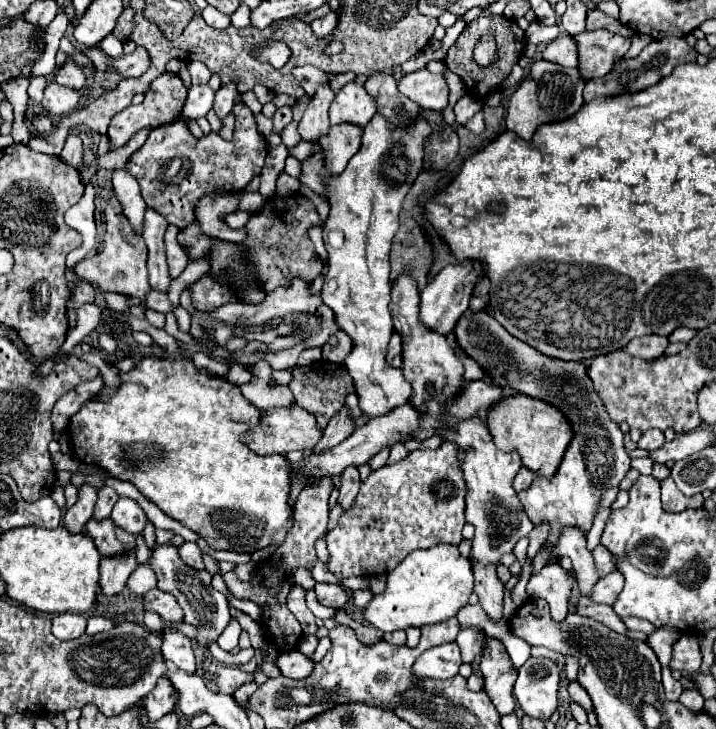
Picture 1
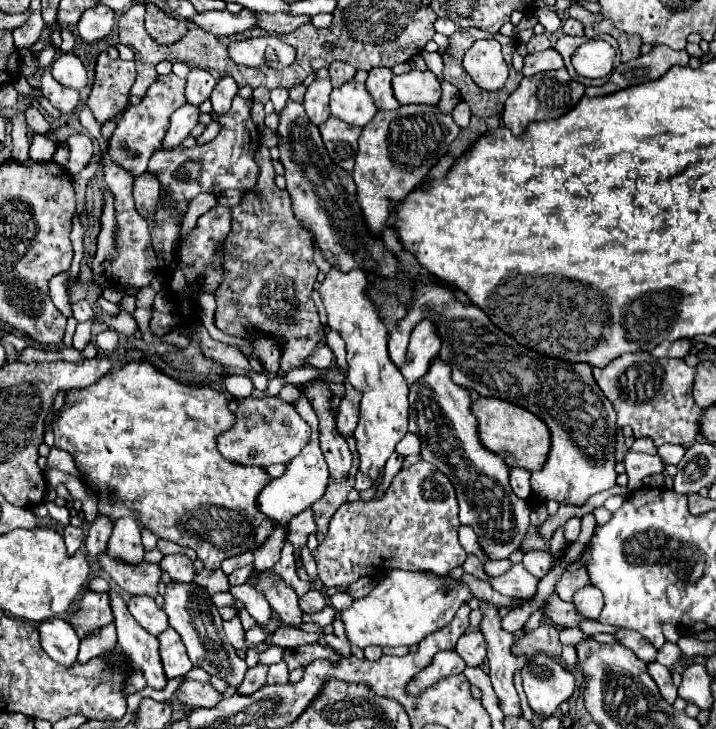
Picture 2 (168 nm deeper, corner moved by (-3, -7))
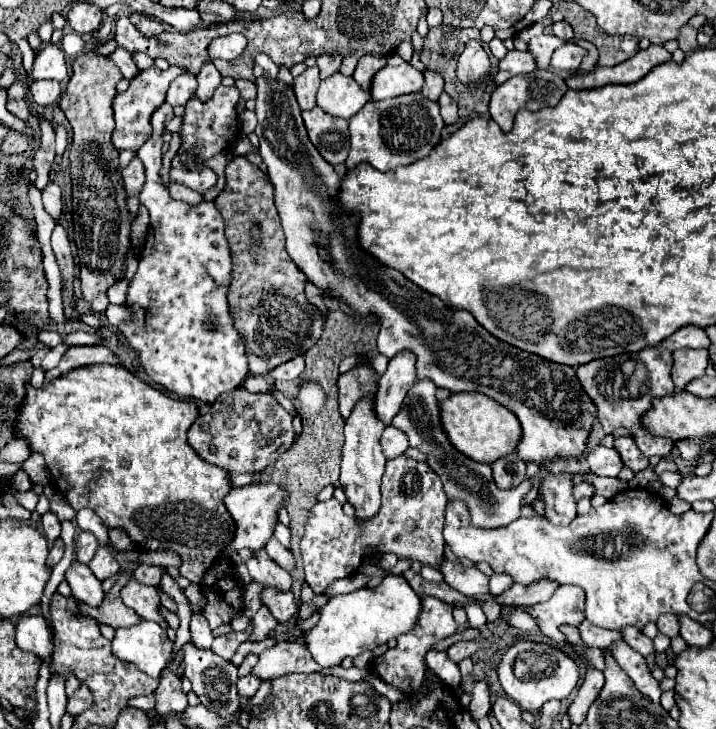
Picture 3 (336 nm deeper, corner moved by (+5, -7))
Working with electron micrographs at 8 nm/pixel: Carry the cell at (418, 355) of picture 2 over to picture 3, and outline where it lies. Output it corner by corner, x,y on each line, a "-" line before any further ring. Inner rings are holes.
400,352
388,362
386,372
378,380
378,392
374,396
374,412
384,424
392,424
392,418
400,410
406,392
416,384
416,358
412,352

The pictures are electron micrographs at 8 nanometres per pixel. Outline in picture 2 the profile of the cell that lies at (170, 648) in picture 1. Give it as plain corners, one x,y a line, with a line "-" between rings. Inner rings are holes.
168,628
158,636
160,640
160,656
164,664
164,672
168,678
186,676
192,670
192,662
186,656
186,648
182,648
182,638
174,628

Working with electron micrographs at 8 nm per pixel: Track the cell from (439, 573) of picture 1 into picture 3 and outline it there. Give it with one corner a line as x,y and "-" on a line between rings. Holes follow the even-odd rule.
386,576
378,588
362,588
328,598
326,606
322,606
318,614
318,624
302,632
302,644
306,644
308,652
322,668
332,668
348,656
356,658
366,650
386,644
390,638
410,632
420,614
420,596
402,576

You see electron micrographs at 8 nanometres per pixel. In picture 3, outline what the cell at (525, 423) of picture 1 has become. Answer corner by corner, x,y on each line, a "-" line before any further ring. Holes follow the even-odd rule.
478,392
450,394
446,400
440,402
440,412
442,412
442,428
448,440
454,442
454,448
458,448
458,452
476,462
492,464
500,456
514,452
520,440
518,418
508,408
498,404
496,400
490,400
484,394

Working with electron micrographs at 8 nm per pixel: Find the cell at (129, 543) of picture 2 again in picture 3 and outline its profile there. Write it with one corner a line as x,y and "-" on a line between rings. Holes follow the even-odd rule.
104,546
98,548
98,552
94,554
94,558
92,558
92,562
90,562
88,566
90,566
92,574
94,574
100,582
104,582
106,578
112,578
112,576
118,572
118,562
116,562
114,556
110,554
110,548
104,548

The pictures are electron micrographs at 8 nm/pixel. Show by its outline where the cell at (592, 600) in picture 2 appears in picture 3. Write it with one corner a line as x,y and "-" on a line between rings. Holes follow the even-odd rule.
558,586
548,602
528,606
530,614
544,636
552,636
560,624
580,624
585,619
585,592
578,586

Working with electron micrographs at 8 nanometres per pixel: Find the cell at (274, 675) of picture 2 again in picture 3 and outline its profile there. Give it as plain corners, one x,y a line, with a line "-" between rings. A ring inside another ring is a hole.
248,674
248,676
244,676
244,678
238,678
238,684
236,684
238,694
240,694
242,698
252,698
252,696
256,694
260,682
262,682
262,680
256,678
256,676
252,676
252,674

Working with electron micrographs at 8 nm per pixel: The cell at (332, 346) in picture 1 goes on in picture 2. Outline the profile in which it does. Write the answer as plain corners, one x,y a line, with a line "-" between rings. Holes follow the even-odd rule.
322,346
322,348
316,348
312,352
312,356
306,358
308,364
316,366
316,368
330,368
332,366
332,360
334,360
334,352
330,346

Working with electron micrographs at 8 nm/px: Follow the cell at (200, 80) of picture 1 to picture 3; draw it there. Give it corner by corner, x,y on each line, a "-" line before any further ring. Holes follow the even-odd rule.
182,74
178,78
172,80
168,92
166,92
166,102
170,106
178,106
178,104
186,104
196,92
196,76
194,74

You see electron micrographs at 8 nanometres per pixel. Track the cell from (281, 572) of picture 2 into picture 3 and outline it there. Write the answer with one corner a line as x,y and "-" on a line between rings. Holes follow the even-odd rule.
250,484
242,488
232,488
224,498
224,506
230,512
236,524
236,530
234,530
234,540
226,544
226,548
222,548
222,554
232,556
243,548
254,551
264,549
268,538
274,534
274,524
278,520
276,510
282,508
284,498
286,498
286,492
276,484

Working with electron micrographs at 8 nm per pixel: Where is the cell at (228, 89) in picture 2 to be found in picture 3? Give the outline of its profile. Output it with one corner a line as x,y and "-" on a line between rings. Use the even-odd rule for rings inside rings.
206,62
202,66
202,70
196,74
196,80
198,80
198,88
196,88
196,96
206,102
212,98
212,92
220,86
220,80
222,76
216,72
216,66
212,62

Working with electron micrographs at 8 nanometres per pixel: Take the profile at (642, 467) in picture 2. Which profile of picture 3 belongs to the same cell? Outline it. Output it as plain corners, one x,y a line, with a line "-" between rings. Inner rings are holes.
596,446
594,450
584,454
584,460
590,466
590,472
596,476
618,476
622,470
622,460
614,448

